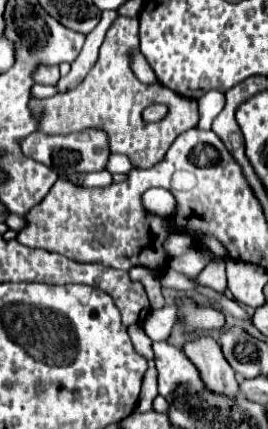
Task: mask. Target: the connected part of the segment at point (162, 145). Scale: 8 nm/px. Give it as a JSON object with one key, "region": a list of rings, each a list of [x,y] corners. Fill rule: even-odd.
{"region":[[[119,16],[107,30],[97,64],[77,88],[51,98],[31,100],[31,114],[39,120],[37,130],[45,134],[71,134],[91,126],[103,128],[109,134],[111,152],[129,156],[135,168],[151,168],[157,164],[181,132],[197,126],[197,100],[175,96],[163,84],[141,84],[131,70],[131,54],[135,50],[139,50],[139,20]],[[151,104],[167,106],[167,116],[153,124],[143,120],[143,110]]]}

